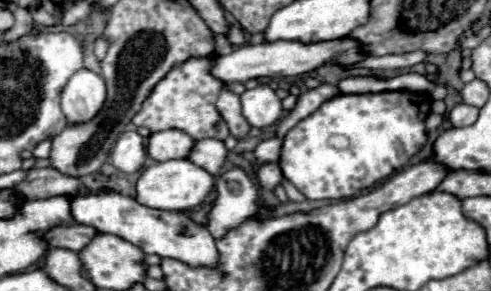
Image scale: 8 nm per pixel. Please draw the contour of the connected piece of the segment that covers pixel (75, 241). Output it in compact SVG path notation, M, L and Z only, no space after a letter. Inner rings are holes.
M72 224L72 226L54 226L42 238L46 240L48 248L68 248L80 252L98 232L90 226Z

